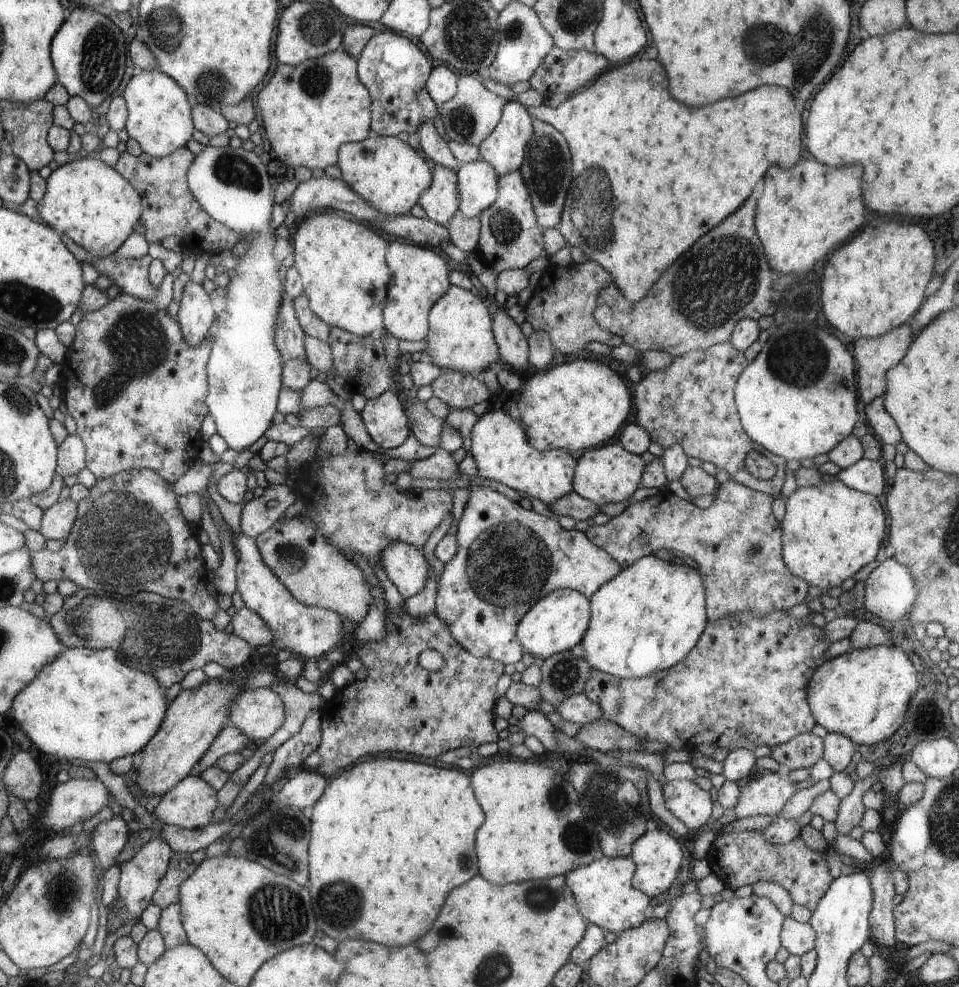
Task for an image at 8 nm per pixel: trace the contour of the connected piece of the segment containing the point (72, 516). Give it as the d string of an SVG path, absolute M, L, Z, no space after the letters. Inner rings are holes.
M70 498L60 500L43 512L39 532L47 540L66 540L70 536L77 518L77 502Z

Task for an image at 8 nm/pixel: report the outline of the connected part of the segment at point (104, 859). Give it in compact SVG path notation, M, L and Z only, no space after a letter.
M114 815L110 820L98 822L92 831L92 846L96 856L104 869L115 864L118 854L126 846L127 834L129 833L128 823L122 815Z

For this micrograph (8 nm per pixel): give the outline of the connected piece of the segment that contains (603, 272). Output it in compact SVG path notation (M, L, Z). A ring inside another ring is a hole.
M596 261L573 263L565 268L547 266L541 274L540 282L523 301L525 320L536 331L547 332L554 348L564 354L575 353L578 346L580 350L584 349L586 342L600 342L610 348L619 346L624 343L621 336L603 329L593 313L597 308L597 298L601 290L612 282L610 273Z

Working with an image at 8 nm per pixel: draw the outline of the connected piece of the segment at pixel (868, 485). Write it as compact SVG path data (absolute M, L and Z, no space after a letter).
M862 457L857 463L841 469L836 475L839 481L863 493L872 493L874 496L884 495L888 485L884 479L883 461L875 461Z

